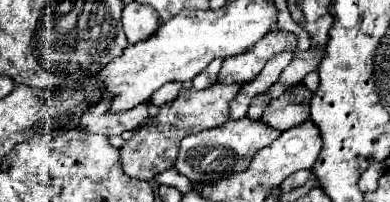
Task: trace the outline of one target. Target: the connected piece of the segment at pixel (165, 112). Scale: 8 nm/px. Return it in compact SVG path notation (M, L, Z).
M217 82L205 90L195 90L195 88L185 90L183 88L173 102L163 104L159 114L149 118L143 126L139 126L133 132L133 138L123 144L121 160L123 160L125 172L133 178L151 180L159 172L173 168L177 154L179 154L181 138L185 138L189 134L197 134L205 128L215 128L215 126L225 124L229 118L229 104L239 94L241 86L243 84L237 84L237 82L235 84Z

